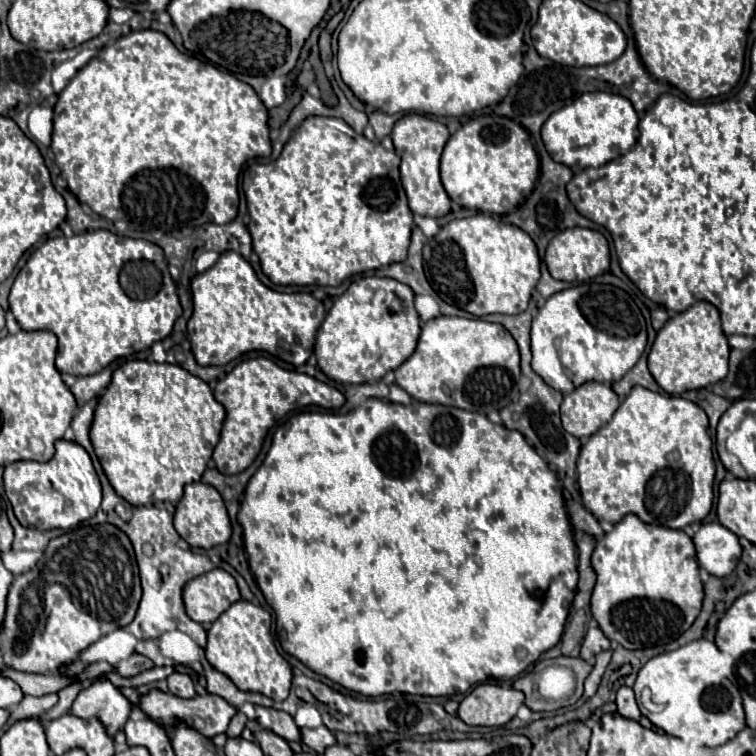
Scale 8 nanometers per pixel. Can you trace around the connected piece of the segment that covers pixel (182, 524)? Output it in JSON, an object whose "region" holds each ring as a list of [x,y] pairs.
{"region":[[[192,482],[184,486],[184,496],[176,506],[174,528],[182,540],[186,540],[192,548],[212,548],[218,544],[226,544],[230,540],[230,518],[218,490],[204,482]]]}

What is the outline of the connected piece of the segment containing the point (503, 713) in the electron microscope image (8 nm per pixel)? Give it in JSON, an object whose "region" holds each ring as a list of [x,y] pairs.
{"region":[[[478,684],[458,708],[458,718],[472,726],[502,726],[516,716],[524,694],[496,684]]]}

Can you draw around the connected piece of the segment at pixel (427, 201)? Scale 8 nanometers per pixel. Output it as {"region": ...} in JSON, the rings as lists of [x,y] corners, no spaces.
{"region":[[[406,114],[394,124],[392,142],[394,142],[396,154],[402,158],[400,180],[408,196],[408,202],[412,202],[414,214],[440,218],[450,212],[450,198],[440,182],[440,170],[438,170],[440,156],[448,138],[450,138],[450,132],[444,124],[430,120],[426,116],[420,116],[420,114]]]}

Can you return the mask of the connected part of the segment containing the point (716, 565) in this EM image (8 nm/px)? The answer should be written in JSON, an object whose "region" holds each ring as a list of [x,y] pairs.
{"region":[[[718,522],[702,524],[692,536],[698,566],[716,578],[728,576],[742,554],[738,536]]]}

